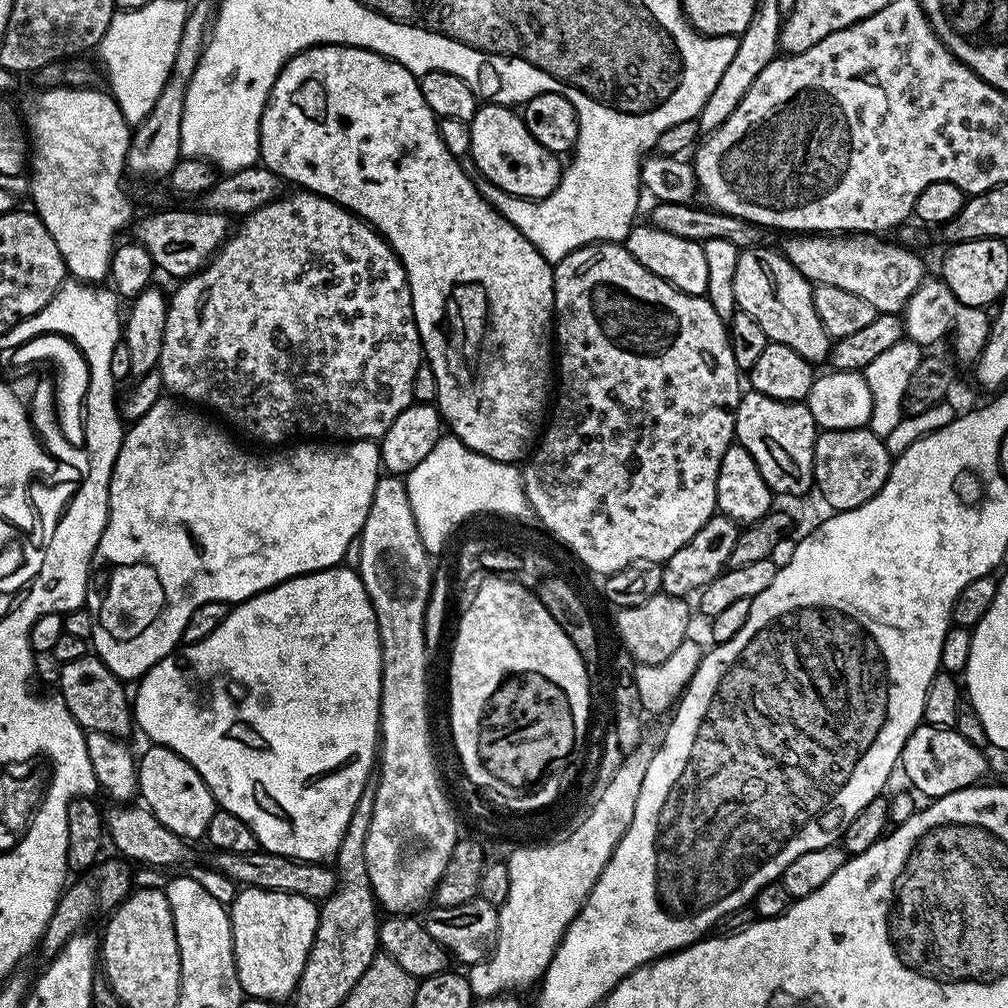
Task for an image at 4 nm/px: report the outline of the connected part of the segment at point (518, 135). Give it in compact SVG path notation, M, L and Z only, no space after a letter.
M484 102L477 107L470 127L470 159L476 163L475 171L490 178L494 186L524 200L545 200L562 183L561 157L546 150L546 146L542 146L534 134L526 130L524 117L519 111L503 104Z

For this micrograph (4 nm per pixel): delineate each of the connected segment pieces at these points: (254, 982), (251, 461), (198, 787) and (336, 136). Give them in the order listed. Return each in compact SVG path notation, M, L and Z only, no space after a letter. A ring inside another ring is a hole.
M244 886L237 892L240 893L237 894L236 901L230 904L230 915L238 982L242 986L245 997L273 1002L284 999L287 1001L295 993L296 983L302 978L302 970L306 966L306 958L310 954L310 946L318 930L320 909L317 901L289 892L271 892L265 888Z
M162 398L162 399L160 399L160 400L159 400L159 402L157 402L157 403L156 403L156 404L155 404L155 405L154 405L154 406L150 406L150 410L146 410L146 414L145 414L145 415L144 415L144 416L143 416L143 417L142 417L142 418L138 418L138 419L137 419L137 420L136 420L136 421L135 421L135 422L134 422L134 423L133 423L133 424L132 424L132 425L131 425L131 427L129 427L129 428L128 428L128 429L127 429L127 431L125 431L125 433L124 433L124 440L123 440L123 442L121 442L121 443L120 443L120 449L119 449L119 450L118 450L118 458L117 458L117 459L116 459L116 461L115 461L115 462L114 462L114 470L113 470L113 471L112 471L112 477L111 477L111 478L110 478L110 486L109 486L109 487L108 487L108 521L107 521L107 522L106 522L106 526L105 526L105 527L104 527L104 533L103 533L103 534L102 534L102 538L101 538L101 539L100 539L100 541L99 541L99 542L98 542L98 546L97 546L97 547L96 547L96 549L95 549L95 550L94 550L94 554L93 554L93 555L92 555L92 567L91 567L91 571L92 571L92 572L93 572L93 573L94 573L94 580L95 580L95 583L96 583L96 580L97 580L97 582L98 582L98 583L100 583L100 593L98 593L98 594L97 594L97 596L96 596L96 608L95 608L95 607L94 607L94 619L93 619L93 621L92 621L92 634L91 634L91 637L90 637L90 644L91 644L91 647L92 647L92 648L93 648L93 649L94 649L94 652L95 652L95 655L97 655L97 656L99 656L99 658L100 658L100 661L101 661L101 662L102 662L102 663L103 663L103 664L104 664L104 665L105 665L105 666L107 666L107 667L108 667L108 668L109 668L109 669L110 669L110 671L112 671L112 672L113 672L113 673L114 673L114 675L115 675L115 676L116 676L116 677L117 677L117 678L118 678L118 679L119 679L119 680L122 680L122 681L125 681L125 682L131 682L131 680L133 680L133 682L136 682L136 681L139 681L139 680L140 680L140 679L141 679L141 678L143 678L143 676L144 676L144 675L145 675L145 674L147 674L147 672L149 672L149 671L150 671L150 670L151 670L151 669L152 669L152 668L153 668L153 667L154 667L154 666L155 666L155 665L156 665L156 664L157 664L157 663L158 663L158 661L160 661L160 660L161 660L161 659L162 659L162 658L166 658L166 657L167 657L167 656L169 656L169 654L170 654L170 653L171 653L171 652L175 652L175 651L176 651L176 649L177 649L177 647L178 647L178 645L179 645L179 644L180 644L180 643L181 643L181 640L182 640L182 637L183 637L183 635L184 635L184 627L185 627L185 626L186 626L186 622L187 622L187 621L188 621L188 619L189 619L189 618L190 618L190 614L194 614L194 610L198 610L198 606L202 606L202 605L203 605L203 604L205 604L205 603L206 603L206 602L214 602L214 601L215 601L215 600L223 600L223 601L225 601L225 602L239 602L239 601L241 601L241 600L249 600L249 599L250 599L250 598L251 598L251 596L256 596L256 595L258 595L258 594L259 594L259 593L260 593L260 592L265 592L265 591L266 591L266 590L267 590L267 589L268 589L268 588L272 588L272 587L273 587L273 586L275 586L275 584L281 584L281 582L282 582L282 581L283 581L283 580L292 580L292 579L294 579L294 577L295 577L295 576L307 576L307 575L308 575L308 573L309 573L309 572L320 572L320 571L321 571L321 570L323 570L323 569L324 569L324 568L335 568L335 567L337 567L337 565L339 565L339 564L340 564L340 563L341 563L341 561L343 561L343 560L340 560L340 559L342 559L342 558L343 558L343 556L344 556L344 555L346 555L346 554L347 554L347 552L348 552L348 547L350 547L350 546L351 546L351 544L352 544L352 547L353 547L353 545L355 545L355 544L356 544L356 543L357 543L357 540L358 540L358 537L359 537L359 534L360 534L360 531L362 531L362 529L363 529L363 528L364 528L364 523L365 523L365 522L366 522L366 518L367 518L367 517L368 517L368 515L369 515L369 514L370 514L370 502L371 502L371 501L372 501L372 499L373 499L373 498L374 498L374 486L375 486L375 485L376 485L376 483L377 483L377 482L379 482L379 480L380 480L380 478L381 478L381 475L382 475L382 465L381 465L381 463L380 463L380 445L379 445L379 443L377 443L377 441L375 441L375 440L353 440L353 441L351 441L351 442L340 442L340 443L337 443L337 444L336 444L336 445L335 445L335 446L332 446L332 447L336 447L336 448L315 448L315 446L314 446L314 445L312 445L312 444L315 444L315 443L312 443L312 442L300 442L300 443L297 443L297 444L300 444L300 445L298 445L298 446L297 446L297 448L288 448L288 447L285 447L285 448L284 448L284 449L283 449L283 450L280 450L280 451L284 451L284 450L285 450L285 452L280 452L280 453L278 453L278 454L277 454L277 456L260 456L260 457L256 457L256 456L255 456L255 454L254 454L254 453L252 453L252 452L247 452L247 450L246 450L246 449L244 449L244 448L239 448L239 446L238 446L238 445L236 445L236 444L235 444L235 442L234 442L234 441L232 441L232 440L231 440L231 438L230 438L230 437L228 437L228 436L227 436L227 434L226 434L226 433L224 433L224 432L223 432L223 430L222 430L222 429L220 429L220 428L219 428L219 426L218 426L218 425L216 425L216 424L211 424L211 422L210 422L210 421L208 421L208 420L207 420L207 418L206 418L206 417L204 417L204 416L199 416L199 414L198 414L198 413L196 413L196 412L191 412L191 410L192 410L192 411L196 411L196 410L193 410L193 409L192 409L192 408L191 408L191 407L189 407L189 405L188 405L188 404L187 404L187 403L184 403L184 402L181 402L181 401L180 401L180 400L179 400L179 399L176 399L176 398Z
M148 746L144 752L144 757L138 760L139 799L152 811L154 818L166 826L174 834L178 834L185 842L193 842L205 835L210 826L210 818L218 810L216 799L206 786L206 782L174 750L159 746Z
M322 44L304 49L284 65L268 95L260 119L260 160L274 175L285 181L293 180L296 183L293 185L342 205L365 224L372 225L387 240L408 279L420 347L426 363L434 370L434 378L438 378L438 394L434 403L440 409L447 431L470 450L491 460L500 460L503 464L523 461L533 451L545 427L550 393L554 388L554 268L509 220L502 218L502 214L498 214L498 210L478 194L471 175L467 171L464 173L461 161L446 148L440 137L438 118L430 106L426 106L426 98L422 98L417 73L406 70L397 60L389 60L367 48Z

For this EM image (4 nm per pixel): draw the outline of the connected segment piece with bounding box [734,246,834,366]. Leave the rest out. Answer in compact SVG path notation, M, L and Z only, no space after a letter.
M764 247L746 248L740 253L738 266L734 269L734 298L737 309L750 314L750 318L758 318L758 323L762 325L762 330L766 330L771 343L790 346L790 350L802 354L802 358L806 358L809 364L819 366L823 360L825 363L829 359L834 340L822 326L818 310L814 310L813 285L779 251L771 252Z

